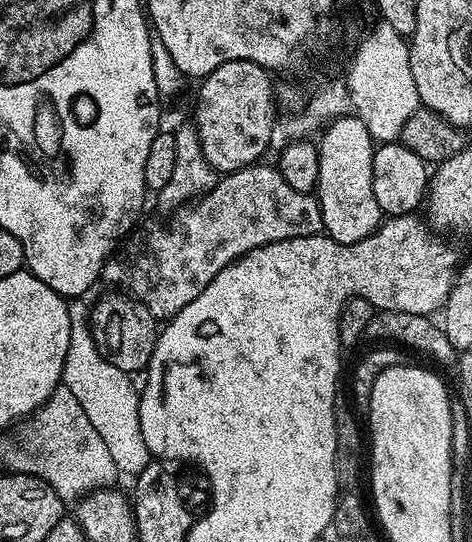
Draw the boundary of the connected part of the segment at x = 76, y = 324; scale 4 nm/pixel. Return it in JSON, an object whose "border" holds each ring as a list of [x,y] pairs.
{"border":[[[73,297],[68,300],[69,316],[71,317],[71,345],[67,345],[67,361],[65,362],[65,373],[63,385],[71,391],[72,396],[83,405],[84,412],[87,413],[88,420],[92,427],[99,433],[100,439],[107,445],[108,452],[122,476],[136,477],[151,461],[147,441],[143,441],[143,429],[141,428],[141,397],[138,388],[133,388],[130,376],[123,369],[115,369],[111,361],[105,359],[93,339],[93,330],[89,328],[90,304],[81,297]]]}

